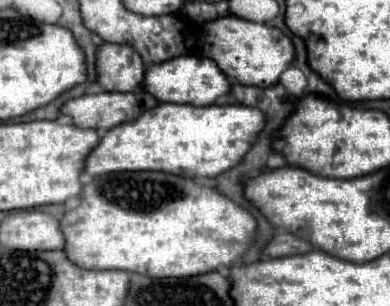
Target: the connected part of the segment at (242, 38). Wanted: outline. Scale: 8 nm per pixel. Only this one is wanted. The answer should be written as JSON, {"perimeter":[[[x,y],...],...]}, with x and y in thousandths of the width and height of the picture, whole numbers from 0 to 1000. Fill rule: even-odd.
{"perimeter":[[[569,56],[554,69],[533,69],[528,101],[518,114],[523,180],[549,193],[559,219],[600,265],[621,278],[656,278],[656,284],[697,284],[713,271],[718,239],[733,232],[754,186],[759,154],[754,141],[708,88],[646,75],[615,56]]]}

